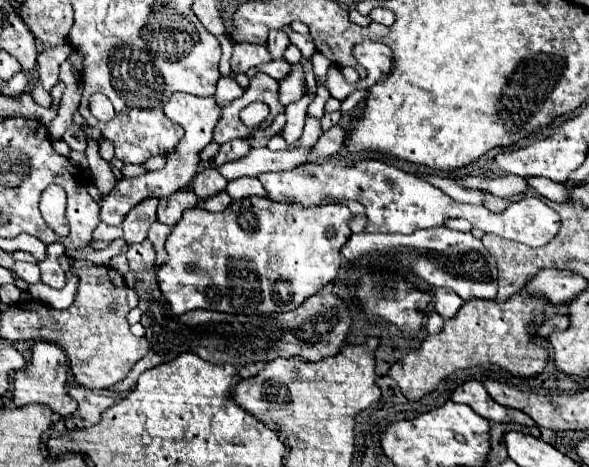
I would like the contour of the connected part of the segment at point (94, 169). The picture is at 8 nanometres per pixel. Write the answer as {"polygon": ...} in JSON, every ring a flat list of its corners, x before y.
{"polygon":[[87,137,87,151,85,151,85,155,87,155,89,171,91,171,93,179,95,179,97,189,103,195,107,195,111,191,113,183,115,183,115,175,111,173,109,163,99,155,99,145,97,145,97,141,93,137]]}

